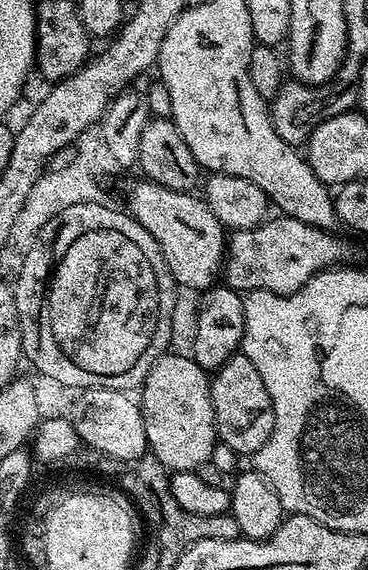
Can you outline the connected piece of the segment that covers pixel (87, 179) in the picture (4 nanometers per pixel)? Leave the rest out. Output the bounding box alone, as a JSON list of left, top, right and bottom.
[17,127,121,235]

